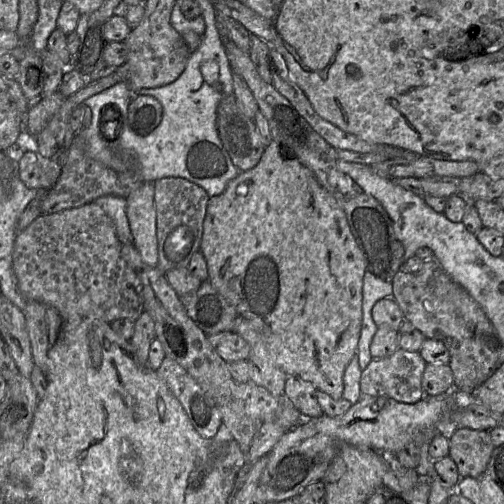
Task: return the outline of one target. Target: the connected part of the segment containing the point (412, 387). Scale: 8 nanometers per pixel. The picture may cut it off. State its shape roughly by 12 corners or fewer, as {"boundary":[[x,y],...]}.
{"boundary":[[397,349],[362,370],[361,395],[425,397],[419,351]]}

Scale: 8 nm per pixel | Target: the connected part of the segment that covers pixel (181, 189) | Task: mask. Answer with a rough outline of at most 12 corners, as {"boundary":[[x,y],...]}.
{"boundary":[[184,178],[154,184],[157,269],[200,252],[210,197]]}

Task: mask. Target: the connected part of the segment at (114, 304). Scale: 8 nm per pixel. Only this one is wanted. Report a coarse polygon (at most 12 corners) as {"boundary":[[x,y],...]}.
{"boundary":[[96,203],[17,238],[26,299],[62,320],[128,319],[143,287]]}

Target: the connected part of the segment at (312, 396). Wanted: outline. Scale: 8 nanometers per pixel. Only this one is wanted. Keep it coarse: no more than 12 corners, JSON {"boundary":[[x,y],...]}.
{"boundary":[[287,376],[284,395],[304,418],[323,411],[316,387],[298,376]]}

